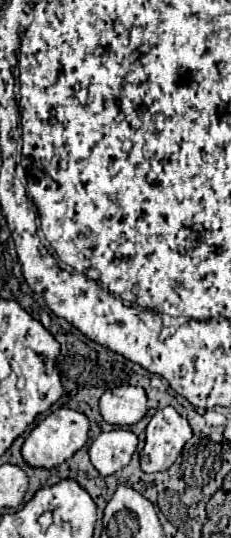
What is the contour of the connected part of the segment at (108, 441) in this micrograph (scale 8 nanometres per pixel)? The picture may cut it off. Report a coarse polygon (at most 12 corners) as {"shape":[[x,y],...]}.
{"shape":[[119,428],[101,432],[89,448],[101,476],[123,470],[137,436]]}

